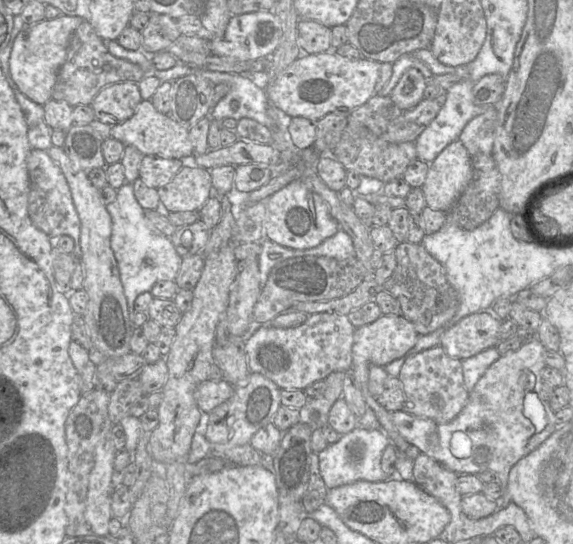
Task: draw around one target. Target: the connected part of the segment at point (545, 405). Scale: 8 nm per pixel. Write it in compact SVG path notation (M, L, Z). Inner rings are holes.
M538 338L514 351L501 355L481 376L469 393L462 411L450 422L438 423L430 418L409 414L403 410L390 412L399 433L412 445L458 474L477 474L494 471L505 491L511 468L524 456L542 444L557 428L555 413L549 401L541 399L542 369L545 364L545 347Z

